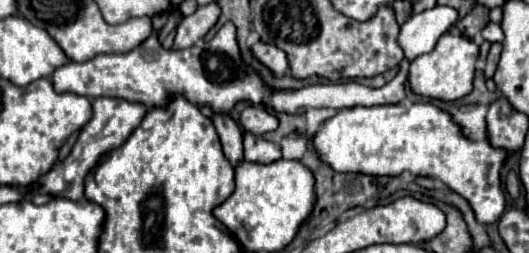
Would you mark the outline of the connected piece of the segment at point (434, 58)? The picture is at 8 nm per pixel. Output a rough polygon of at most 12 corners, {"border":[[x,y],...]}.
{"border":[[445,33],[411,61],[411,91],[457,101],[473,89],[479,47]]}

